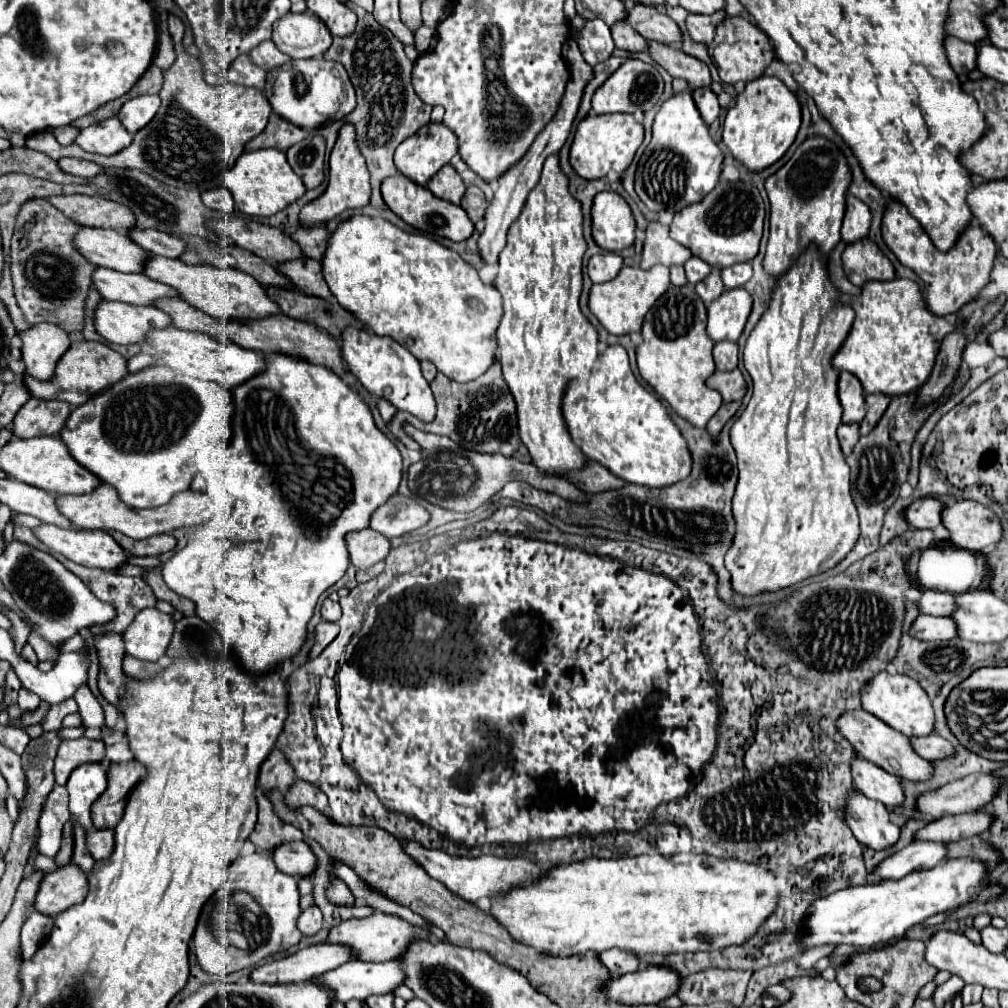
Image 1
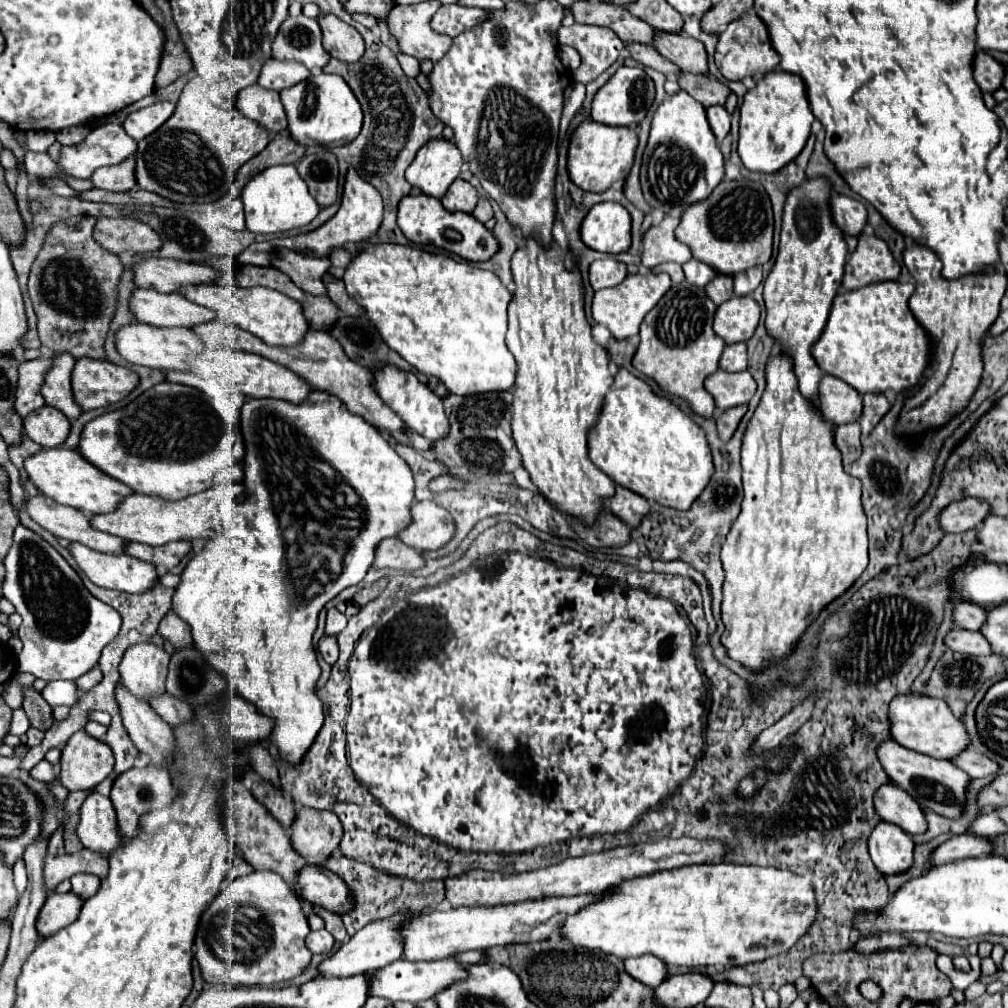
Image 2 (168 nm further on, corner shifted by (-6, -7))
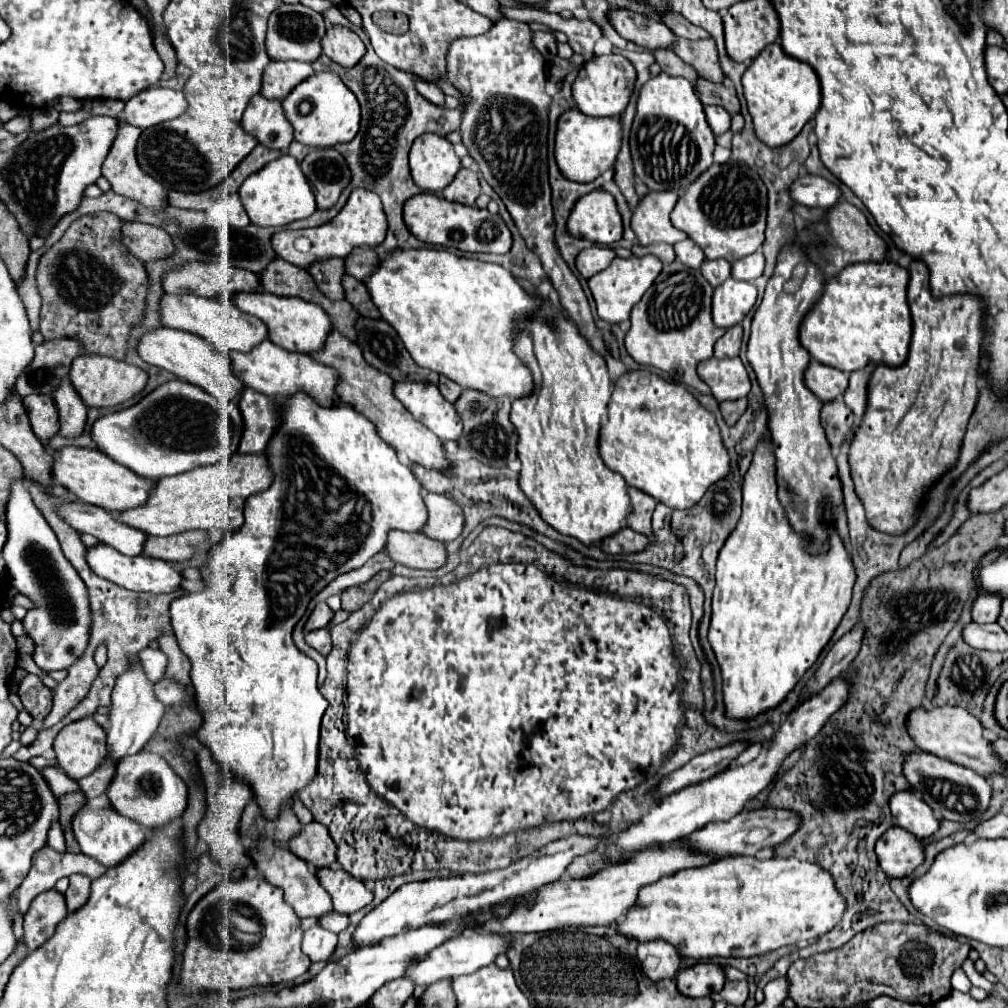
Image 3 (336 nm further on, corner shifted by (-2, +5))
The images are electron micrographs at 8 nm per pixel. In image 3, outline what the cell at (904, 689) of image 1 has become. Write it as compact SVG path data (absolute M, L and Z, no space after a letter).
M917 707L907 717L907 733L911 735L913 743L927 753L935 753L937 757L945 757L949 761L955 761L963 767L975 769L979 775L987 777L995 771L1001 771L1003 761L993 753L991 743L983 739L983 727L977 717L973 717L967 709L961 707Z

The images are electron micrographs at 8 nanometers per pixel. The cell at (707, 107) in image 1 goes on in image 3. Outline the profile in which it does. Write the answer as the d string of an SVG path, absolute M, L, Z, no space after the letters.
M707 105L705 107L705 115L707 115L709 127L713 129L715 135L721 135L731 127L731 115L719 105Z

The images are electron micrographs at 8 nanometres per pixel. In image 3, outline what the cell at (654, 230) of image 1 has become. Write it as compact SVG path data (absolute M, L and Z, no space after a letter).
M649 193L641 199L639 207L635 207L631 217L631 229L635 231L641 245L651 243L669 243L687 239L687 233L675 229L669 221L669 213L677 203L677 193Z

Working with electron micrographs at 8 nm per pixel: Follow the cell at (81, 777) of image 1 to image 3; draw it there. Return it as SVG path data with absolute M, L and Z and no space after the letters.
M95 801L85 803L83 809L73 817L71 825L81 851L105 867L113 867L115 863L123 861L145 841L145 833L135 821L119 815L113 807L101 807Z

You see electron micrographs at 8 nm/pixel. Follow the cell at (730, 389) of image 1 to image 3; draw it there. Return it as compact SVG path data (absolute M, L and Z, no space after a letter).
M739 357L735 359L707 359L697 367L699 377L709 385L713 397L717 401L747 397L751 389L751 381L745 365Z

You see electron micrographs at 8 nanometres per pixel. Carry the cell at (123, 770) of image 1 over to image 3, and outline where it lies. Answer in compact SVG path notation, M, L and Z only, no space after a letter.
M141 749L117 763L117 771L107 787L107 797L117 813L153 829L181 817L187 807L187 785L183 785L183 779L167 765L167 761L163 761L163 757Z

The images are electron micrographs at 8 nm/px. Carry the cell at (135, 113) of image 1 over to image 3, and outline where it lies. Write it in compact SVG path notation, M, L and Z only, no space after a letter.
M151 87L131 97L125 103L121 117L129 125L145 129L161 121L169 121L171 117L179 117L179 113L183 113L185 107L187 107L187 101L181 91Z

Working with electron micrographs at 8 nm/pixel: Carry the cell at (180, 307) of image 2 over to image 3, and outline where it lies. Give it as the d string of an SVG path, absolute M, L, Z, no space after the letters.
M163 293L161 301L159 301L159 319L165 327L197 333L199 337L209 341L221 353L249 351L249 349L253 349L253 345L261 343L267 337L267 327L257 317L239 311L229 299L217 301L217 299L197 297L197 295Z

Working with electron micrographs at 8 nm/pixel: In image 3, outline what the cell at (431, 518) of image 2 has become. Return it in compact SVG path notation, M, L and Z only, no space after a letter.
M425 493L423 503L427 507L429 519L421 527L421 533L435 541L453 541L463 529L463 511L461 507L441 493Z

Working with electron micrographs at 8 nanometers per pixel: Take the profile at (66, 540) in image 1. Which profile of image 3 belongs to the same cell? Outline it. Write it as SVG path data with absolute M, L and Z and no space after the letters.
M97 543L93 547L87 549L87 565L91 567L91 571L107 581L113 581L119 587L131 589L131 591L149 591L149 593L171 593L181 585L181 573L179 569L169 563L169 561L161 561L161 559L153 559L153 557L145 557L145 555L137 555L137 557L129 557L119 553L117 549L105 545L105 543Z

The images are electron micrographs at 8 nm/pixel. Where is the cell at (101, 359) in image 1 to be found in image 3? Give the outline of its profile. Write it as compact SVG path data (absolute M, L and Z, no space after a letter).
M79 355L73 359L69 379L87 407L113 407L139 393L147 383L147 373L119 359L111 359L103 355Z

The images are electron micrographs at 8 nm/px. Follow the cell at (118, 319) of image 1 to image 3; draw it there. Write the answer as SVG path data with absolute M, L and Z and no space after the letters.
M171 327L151 329L151 331L141 335L139 345L137 345L137 353L149 365L167 369L167 371L175 373L179 379L183 379L187 383L193 383L193 385L199 385L201 389L205 389L211 395L223 393L233 403L239 401L239 393L243 389L243 383L235 375L221 375L223 371L227 371L229 359L225 355L213 351L209 347L209 343L205 339L201 339L199 335L195 335L195 333L179 331L179 329L171 329Z

